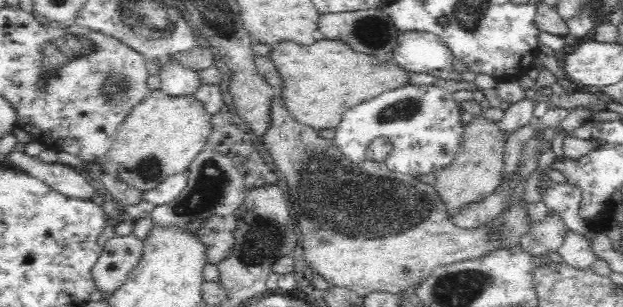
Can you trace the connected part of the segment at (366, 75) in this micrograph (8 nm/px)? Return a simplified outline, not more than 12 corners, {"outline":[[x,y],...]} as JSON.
{"outline":[[317,37],[268,53],[301,126],[407,86],[395,61]]}

